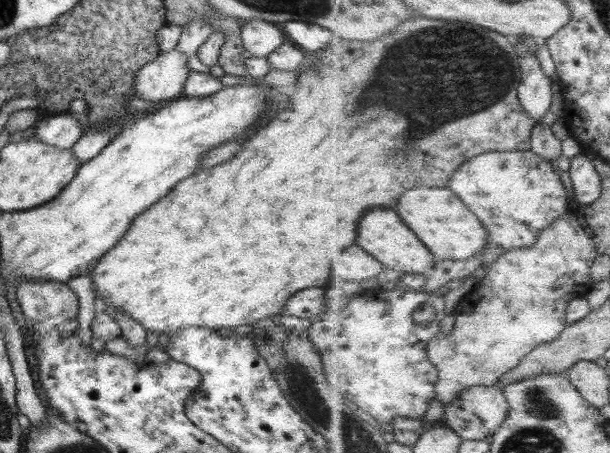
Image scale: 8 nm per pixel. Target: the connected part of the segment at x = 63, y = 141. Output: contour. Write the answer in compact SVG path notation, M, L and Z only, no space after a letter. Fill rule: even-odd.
M73 114L42 115L36 122L35 128L33 138L60 149L71 148L85 130L77 116Z

